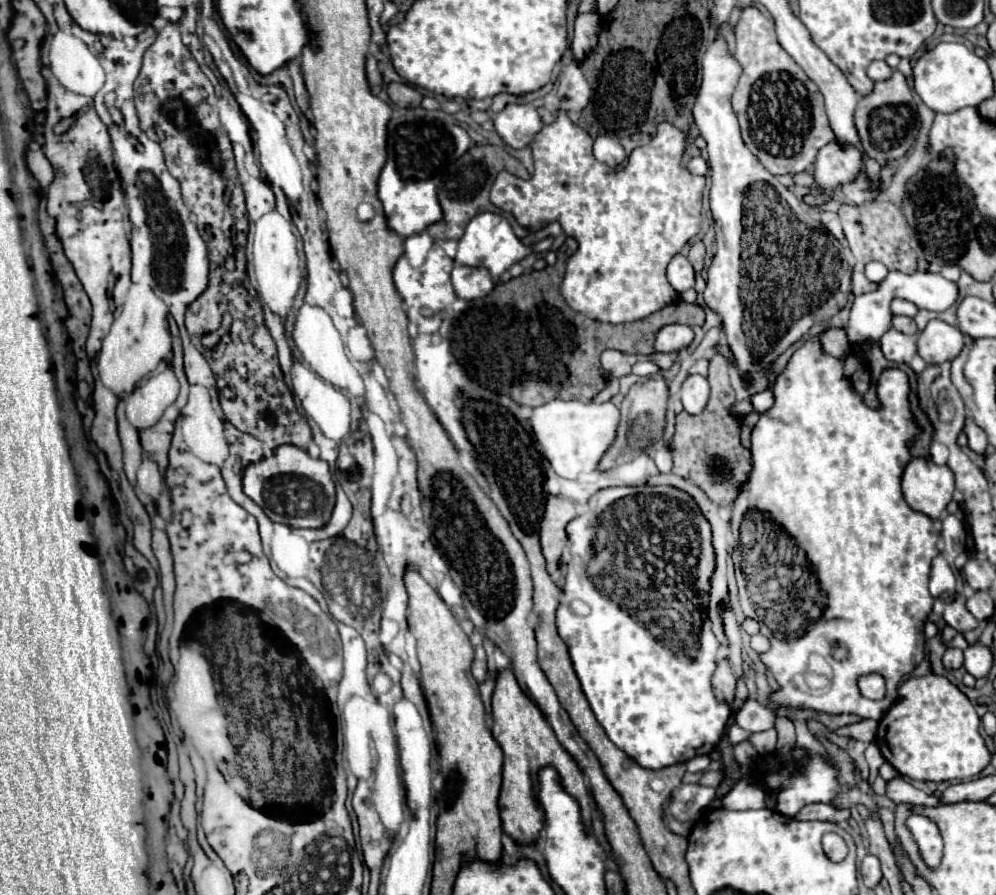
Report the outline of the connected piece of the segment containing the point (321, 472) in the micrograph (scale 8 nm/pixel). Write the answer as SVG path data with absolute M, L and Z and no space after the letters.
M281 445L271 457L249 463L243 471L243 491L275 523L289 527L323 527L335 505L335 485L323 459L313 459L305 449Z

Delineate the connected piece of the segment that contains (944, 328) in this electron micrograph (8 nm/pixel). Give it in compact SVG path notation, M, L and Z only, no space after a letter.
M931 319L919 333L917 351L929 365L933 365L955 359L963 345L963 333L955 325L949 325L941 319Z

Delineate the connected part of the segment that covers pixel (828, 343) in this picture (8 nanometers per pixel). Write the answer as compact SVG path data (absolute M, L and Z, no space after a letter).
M827 327L821 335L821 343L825 351L829 351L833 357L841 357L849 349L847 333L841 327Z

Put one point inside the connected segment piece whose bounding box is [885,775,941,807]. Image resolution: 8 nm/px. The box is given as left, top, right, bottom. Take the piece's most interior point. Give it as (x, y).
(898, 790)

